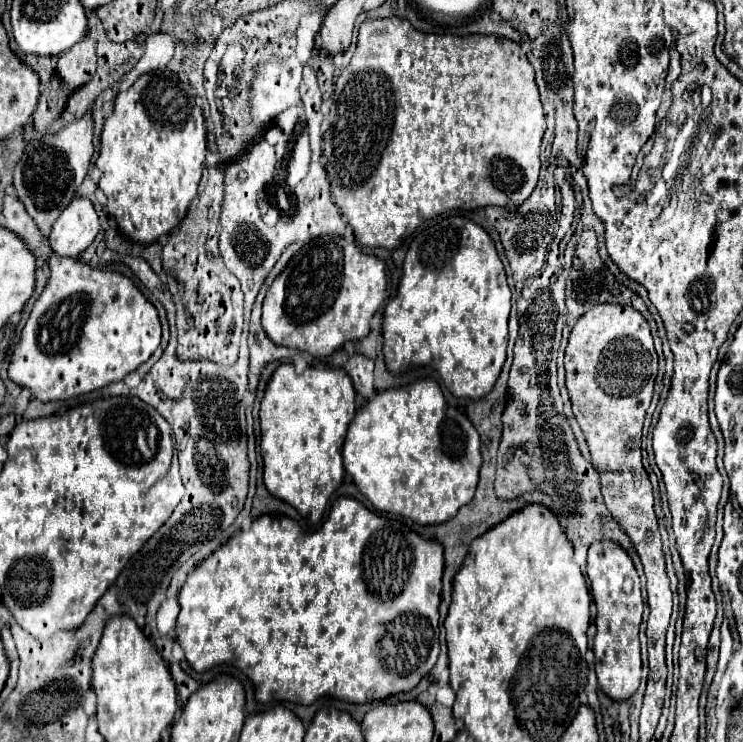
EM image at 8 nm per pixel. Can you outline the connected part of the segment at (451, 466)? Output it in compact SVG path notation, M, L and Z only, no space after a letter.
M433 379L415 381L407 387L387 389L367 401L349 425L343 445L343 463L359 491L377 511L407 517L419 525L439 525L455 517L461 505L467 505L477 489L481 467L479 433L467 415L447 411L445 397Z

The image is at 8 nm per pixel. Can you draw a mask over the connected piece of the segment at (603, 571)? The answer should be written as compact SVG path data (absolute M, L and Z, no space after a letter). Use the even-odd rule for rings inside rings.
M597 541L589 547L587 577L591 579L591 595L597 605L597 635L595 635L595 671L599 687L613 701L629 699L641 683L641 649L639 623L643 613L643 599L639 589L639 575L629 555L613 541ZM625 581L631 581L631 591L625 591Z

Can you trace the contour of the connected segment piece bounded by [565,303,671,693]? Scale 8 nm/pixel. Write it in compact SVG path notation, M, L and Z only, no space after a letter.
M601 303L575 323L565 349L565 385L571 397L573 415L585 433L591 463L601 475L605 505L631 537L647 577L647 601L651 613L647 621L649 677L645 693L665 693L665 631L671 617L671 589L653 511L653 493L641 463L641 429L651 403L655 375L657 353L653 349L653 337L649 323L637 309Z

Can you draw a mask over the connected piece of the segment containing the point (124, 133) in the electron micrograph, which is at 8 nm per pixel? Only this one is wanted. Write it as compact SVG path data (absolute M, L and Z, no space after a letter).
M165 69L165 71L151 71L151 73L145 73L141 75L129 89L125 91L119 91L117 99L115 99L115 105L113 105L113 113L111 117L105 121L105 127L103 127L103 133L101 133L101 149L99 149L99 157L95 161L97 169L101 171L101 179L99 179L99 189L105 193L107 197L107 213L115 219L119 231L129 237L131 241L135 243L143 243L143 245L149 245L149 243L155 243L159 237L163 235L169 235L179 223L181 219L185 217L191 201L195 199L197 195L197 187L199 187L199 179L203 175L203 165L205 165L205 135L207 135L207 127L205 127L205 119L203 119L203 111L201 107L197 105L195 97L191 95L191 87L187 81L181 81L179 75L175 75L173 71Z

